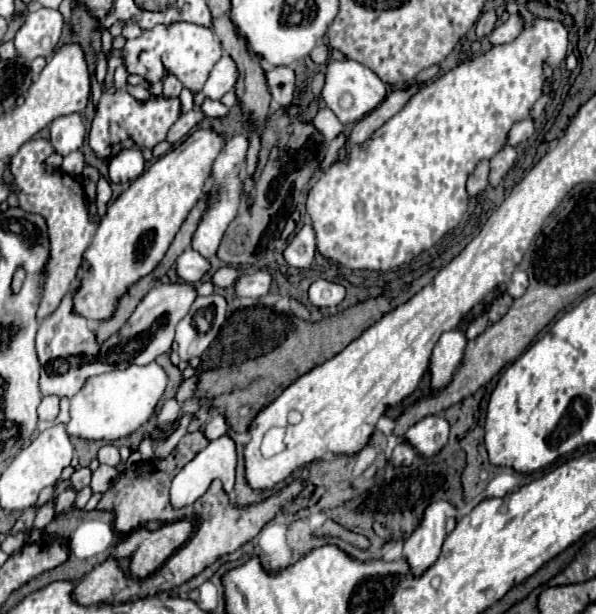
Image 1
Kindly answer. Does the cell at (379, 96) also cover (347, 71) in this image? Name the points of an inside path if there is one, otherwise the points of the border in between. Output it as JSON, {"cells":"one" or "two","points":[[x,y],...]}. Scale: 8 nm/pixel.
{"cells":"one","points":[[360,82],[351,70]]}

